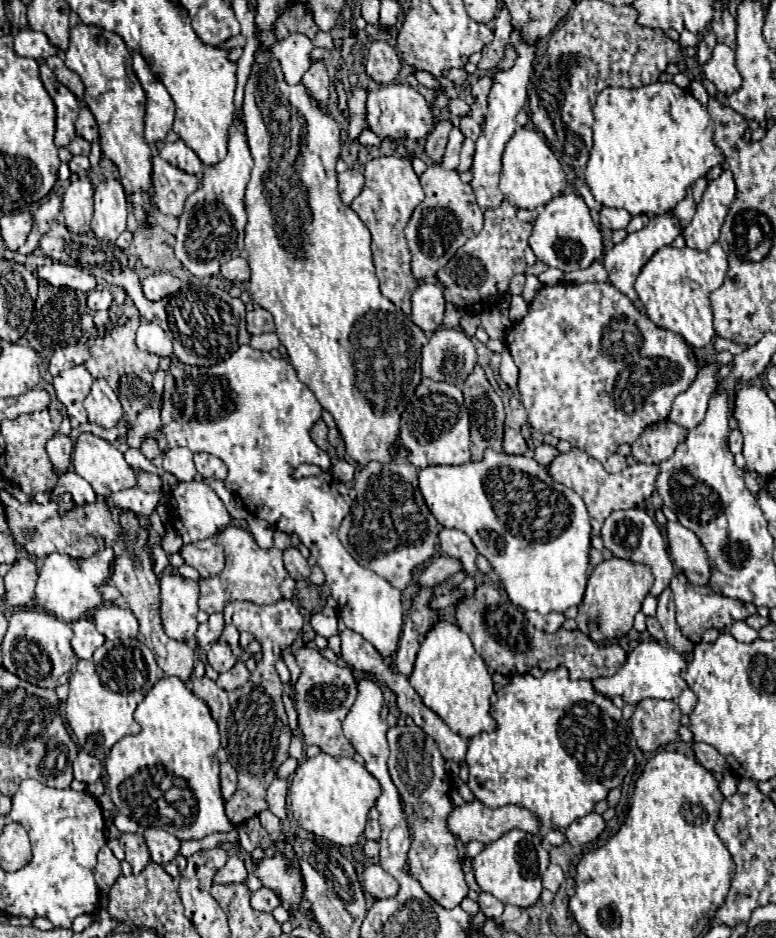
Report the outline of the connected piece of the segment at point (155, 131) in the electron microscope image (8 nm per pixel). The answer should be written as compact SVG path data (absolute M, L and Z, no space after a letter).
M132 53L134 57L134 71L146 91L148 103L146 103L146 141L148 143L156 143L156 141L164 141L166 133L172 129L172 121L174 121L174 101L168 95L166 87L154 77L154 73L148 69L146 61L142 59L140 53Z

